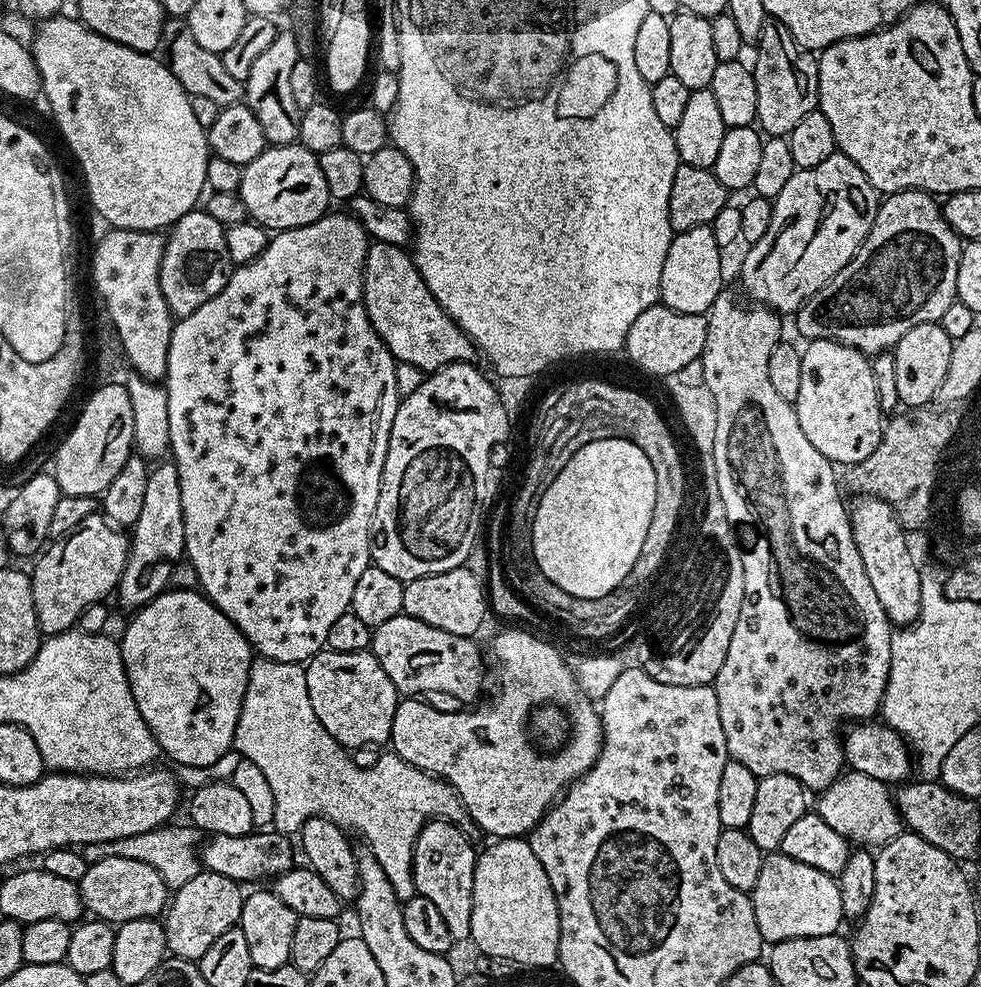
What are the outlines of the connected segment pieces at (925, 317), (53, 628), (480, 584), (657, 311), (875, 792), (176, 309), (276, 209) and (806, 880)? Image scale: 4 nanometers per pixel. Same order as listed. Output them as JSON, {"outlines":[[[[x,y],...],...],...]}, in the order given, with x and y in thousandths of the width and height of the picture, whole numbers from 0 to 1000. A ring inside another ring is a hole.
{"outlines":[[[[931,190],[904,196],[896,204],[891,229],[887,229],[887,237],[883,237],[871,261],[811,315],[811,332],[824,347],[852,344],[882,359],[912,354],[919,338],[932,334],[932,330],[955,327],[977,302],[975,287],[980,254],[980,240],[964,225],[959,204],[951,196]]],[[[95,521],[84,525],[75,538],[54,546],[40,560],[38,571],[31,575],[31,583],[35,618],[46,645],[74,639],[90,614],[109,609],[109,604],[121,597],[124,578],[130,568],[131,550],[131,544],[117,531],[111,531],[105,522]]],[[[470,573],[451,582],[438,582],[415,589],[410,602],[411,623],[426,626],[426,630],[434,630],[459,642],[484,645],[493,627],[499,624],[499,613],[494,589],[490,585],[488,588],[479,576]]],[[[675,306],[664,308],[650,322],[636,343],[635,356],[656,377],[665,381],[685,381],[706,372],[717,362],[720,351],[721,319],[695,318]]],[[[861,781],[846,797],[835,803],[833,811],[836,812],[830,815],[832,826],[870,856],[893,861],[906,855],[919,842],[917,823],[913,820],[906,795],[900,794],[895,788],[887,788],[887,784]]],[[[197,213],[176,227],[170,236],[163,271],[163,289],[165,302],[169,302],[169,310],[173,310],[176,321],[198,318],[206,306],[214,306],[214,302],[218,302],[218,298],[230,290],[239,268],[234,253],[230,253],[228,232],[229,228],[214,221],[212,214]]],[[[304,144],[270,149],[259,164],[248,167],[248,172],[243,198],[251,209],[253,219],[268,231],[307,231],[326,223],[335,214],[336,200],[325,157],[312,152]]],[[[798,865],[780,866],[777,886],[773,886],[773,894],[768,898],[765,907],[769,918],[769,930],[773,930],[773,942],[784,957],[809,950],[847,948],[857,943],[856,932],[861,931],[853,889],[843,888],[838,881],[830,881],[830,877],[822,877],[822,873],[813,873]]]]}

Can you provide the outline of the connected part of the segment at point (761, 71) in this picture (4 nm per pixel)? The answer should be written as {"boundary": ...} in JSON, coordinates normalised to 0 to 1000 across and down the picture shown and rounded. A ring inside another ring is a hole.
{"boundary":[[[784,18],[779,24],[770,46],[771,86],[773,87],[773,111],[771,126],[780,139],[802,139],[822,120],[822,116],[834,109],[834,61],[825,50],[813,47],[809,34],[797,26],[797,22]]]}

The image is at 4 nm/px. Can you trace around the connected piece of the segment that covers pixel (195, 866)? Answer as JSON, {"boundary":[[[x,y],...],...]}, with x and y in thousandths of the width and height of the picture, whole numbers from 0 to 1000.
{"boundary":[[[170,835],[164,839],[150,842],[148,845],[114,850],[112,853],[83,855],[80,862],[84,871],[91,876],[110,868],[134,869],[140,870],[141,873],[148,873],[149,876],[157,877],[157,881],[161,881],[173,902],[178,902],[188,898],[190,894],[206,882],[202,862],[206,845],[203,840],[197,839],[194,835],[177,836]]]}

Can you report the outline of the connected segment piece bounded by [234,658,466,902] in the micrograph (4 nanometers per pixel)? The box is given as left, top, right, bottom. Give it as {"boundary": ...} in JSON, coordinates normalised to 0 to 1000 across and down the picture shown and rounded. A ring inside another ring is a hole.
{"boundary":[[[258,668],[241,737],[239,758],[252,773],[254,770],[269,785],[269,790],[277,801],[277,831],[281,834],[278,835],[280,842],[302,845],[316,829],[330,827],[356,844],[364,843],[375,854],[372,855],[374,862],[385,869],[385,877],[389,877],[393,890],[398,890],[398,898],[402,898],[402,904],[410,914],[422,906],[420,866],[433,835],[438,831],[451,830],[472,836],[475,831],[473,815],[459,794],[438,782],[431,782],[429,778],[414,772],[399,760],[392,761],[385,772],[381,772],[381,776],[364,776],[359,771],[356,759],[349,757],[336,744],[332,744],[332,736],[324,732],[320,715],[316,715],[312,683],[305,673]]]}

